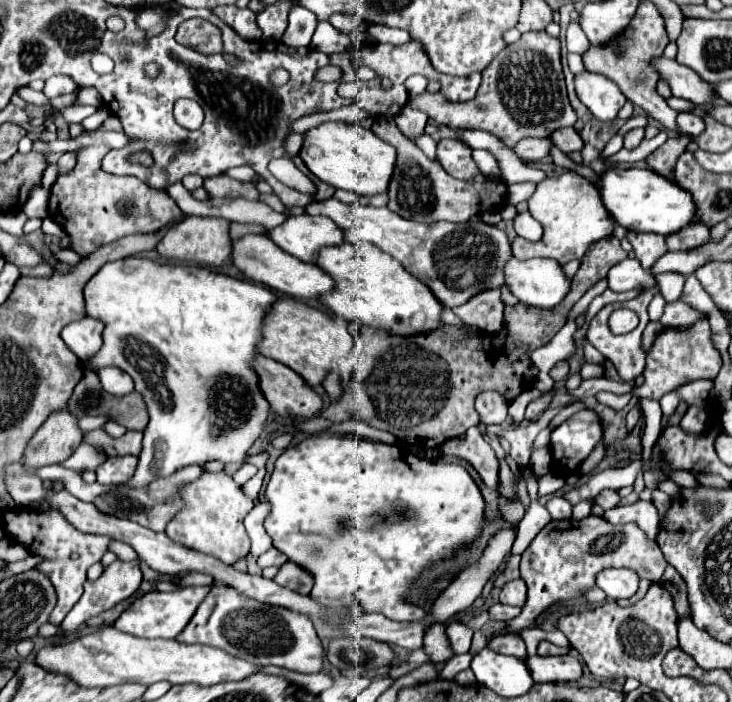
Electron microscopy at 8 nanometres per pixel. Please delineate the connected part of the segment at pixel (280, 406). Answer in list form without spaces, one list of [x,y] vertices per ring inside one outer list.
[[[265,356],[253,358],[259,388],[273,414],[291,418],[311,418],[321,412],[321,398],[303,382],[299,374]]]

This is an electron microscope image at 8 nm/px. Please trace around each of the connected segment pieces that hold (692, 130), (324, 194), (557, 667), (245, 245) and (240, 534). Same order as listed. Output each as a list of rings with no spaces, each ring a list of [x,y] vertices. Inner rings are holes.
[[[681,112],[677,116],[677,134],[685,136],[699,136],[703,132],[703,118],[701,116],[687,116],[687,112]]]
[[[311,174],[309,178],[311,178],[311,180],[315,182],[315,186],[317,186],[317,194],[315,194],[315,200],[327,200],[327,198],[331,198],[331,196],[333,196],[333,192],[335,192],[335,188],[333,188],[333,186],[329,186],[329,184],[321,182],[319,178],[315,178],[315,174]]]
[[[529,656],[527,668],[535,682],[569,682],[581,678],[583,666],[581,662],[571,656]]]
[[[247,234],[241,236],[237,240],[231,242],[231,256],[229,262],[241,270],[249,280],[259,282],[267,288],[273,288],[277,292],[283,292],[287,296],[293,298],[315,298],[327,290],[333,288],[333,280],[331,276],[319,272],[319,268],[315,264],[305,264],[301,260],[297,260],[295,256],[283,252],[279,246],[275,246],[265,234]]]
[[[205,472],[203,478],[181,486],[179,496],[183,500],[183,508],[171,518],[165,528],[171,540],[191,550],[215,556],[225,564],[235,564],[239,558],[245,558],[249,554],[251,542],[247,538],[243,520],[255,504],[243,494],[241,486],[237,486],[231,476],[225,472]]]

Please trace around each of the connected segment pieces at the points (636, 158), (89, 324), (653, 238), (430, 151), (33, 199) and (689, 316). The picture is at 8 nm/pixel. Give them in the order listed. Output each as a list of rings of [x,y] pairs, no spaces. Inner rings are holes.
[[[661,130],[655,138],[643,140],[643,142],[641,142],[637,148],[633,148],[633,150],[627,150],[627,148],[619,150],[619,152],[611,158],[611,162],[627,162],[627,164],[641,162],[641,160],[645,160],[651,152],[655,152],[659,146],[663,146],[663,144],[667,142],[667,138],[669,138],[669,132],[667,132],[667,130]]]
[[[83,318],[79,322],[73,322],[71,326],[65,326],[61,336],[67,348],[87,366],[87,362],[99,352],[103,344],[101,332],[103,332],[103,324],[99,320]]]
[[[629,232],[627,240],[631,242],[635,258],[639,260],[643,270],[651,270],[651,266],[661,258],[661,254],[667,252],[665,240],[659,234],[635,234],[635,232]]]
[[[421,134],[415,138],[415,144],[429,156],[429,158],[435,158],[435,140],[427,134]]]
[[[39,183],[31,191],[27,202],[21,208],[21,211],[26,214],[28,218],[46,218],[48,215],[48,199],[50,191],[45,190],[42,184]]]
[[[677,300],[665,306],[665,312],[661,316],[661,324],[665,328],[677,328],[677,330],[689,330],[695,322],[699,322],[701,318],[709,318],[707,314],[695,310],[691,304]]]

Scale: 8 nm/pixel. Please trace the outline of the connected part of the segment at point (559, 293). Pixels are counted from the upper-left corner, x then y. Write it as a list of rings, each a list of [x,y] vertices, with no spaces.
[[[511,256],[503,266],[503,274],[509,292],[519,302],[537,308],[557,306],[571,286],[563,268],[547,258],[519,260]]]

